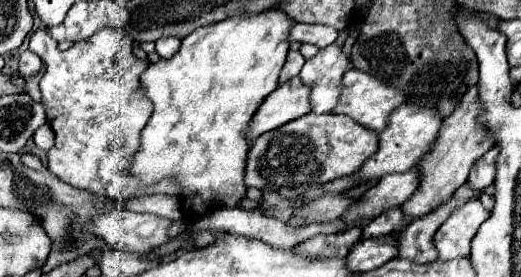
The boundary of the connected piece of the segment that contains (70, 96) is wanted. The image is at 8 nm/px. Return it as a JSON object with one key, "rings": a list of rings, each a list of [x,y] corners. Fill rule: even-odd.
{"rings":[[[39,29],[29,39],[29,51],[37,53],[45,63],[45,75],[41,79],[41,95],[47,113],[47,121],[55,131],[55,145],[49,149],[47,167],[61,177],[65,183],[89,189],[93,193],[111,197],[111,199],[129,199],[137,195],[181,195],[181,187],[173,179],[159,181],[155,185],[143,187],[137,177],[131,175],[129,163],[131,157],[141,147],[141,129],[151,117],[151,101],[141,89],[141,73],[149,67],[149,61],[141,61],[131,51],[133,39],[127,33],[115,29],[101,29],[87,41],[75,43],[69,51],[59,51],[57,43]]]}

